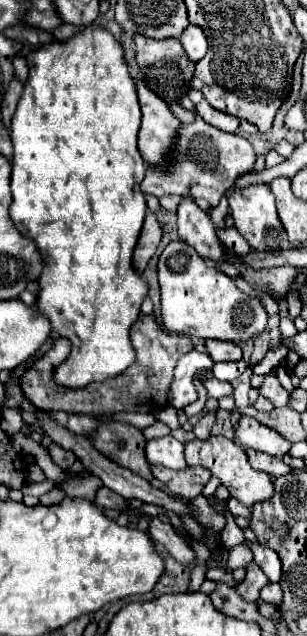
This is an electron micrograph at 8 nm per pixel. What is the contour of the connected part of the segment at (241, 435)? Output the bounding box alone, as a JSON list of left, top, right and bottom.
[234,416,290,458]

